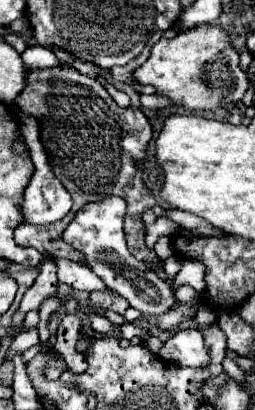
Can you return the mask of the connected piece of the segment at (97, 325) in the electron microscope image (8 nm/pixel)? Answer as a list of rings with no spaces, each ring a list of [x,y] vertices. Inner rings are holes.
[[[89,312],[88,317],[91,323],[91,328],[95,332],[105,334],[114,331],[116,328],[115,325],[111,324],[107,319],[95,312]]]

